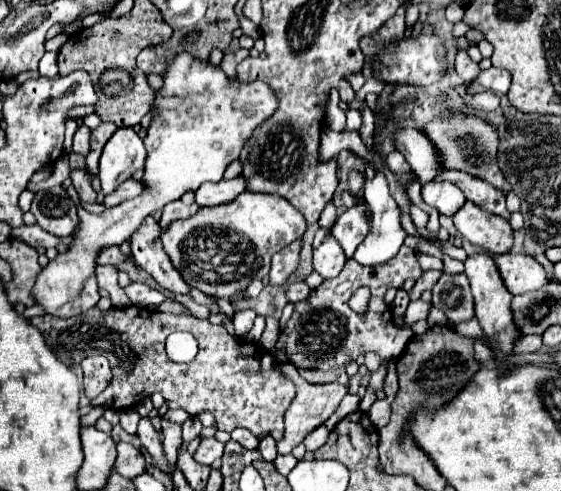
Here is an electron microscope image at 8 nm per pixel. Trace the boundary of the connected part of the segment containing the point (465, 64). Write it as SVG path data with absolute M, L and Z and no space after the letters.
M464 49L458 51L458 55L456 55L456 73L458 73L458 77L462 81L468 81L468 83L470 81L476 81L476 77L480 75L478 63L474 63Z

